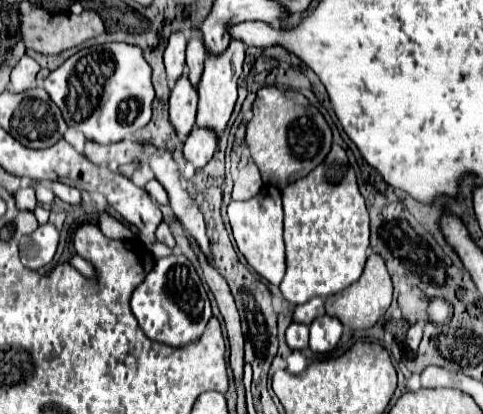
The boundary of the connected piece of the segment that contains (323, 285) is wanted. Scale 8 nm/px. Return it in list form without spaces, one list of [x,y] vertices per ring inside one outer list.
[[[333,145],[317,169],[289,183],[281,193],[283,240],[287,251],[287,273],[279,285],[283,297],[293,305],[301,305],[313,297],[327,297],[343,291],[355,283],[367,259],[369,215],[345,151]]]

